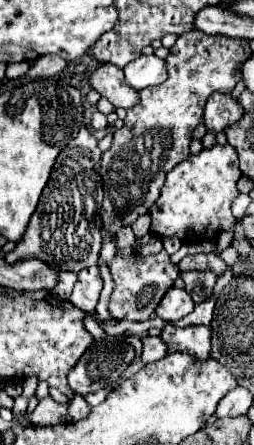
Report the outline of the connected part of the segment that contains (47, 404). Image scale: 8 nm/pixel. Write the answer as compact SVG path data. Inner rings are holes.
M48 395L39 401L32 412L32 423L34 425L55 425L55 423L63 423L65 417L67 417L67 405L55 403Z

